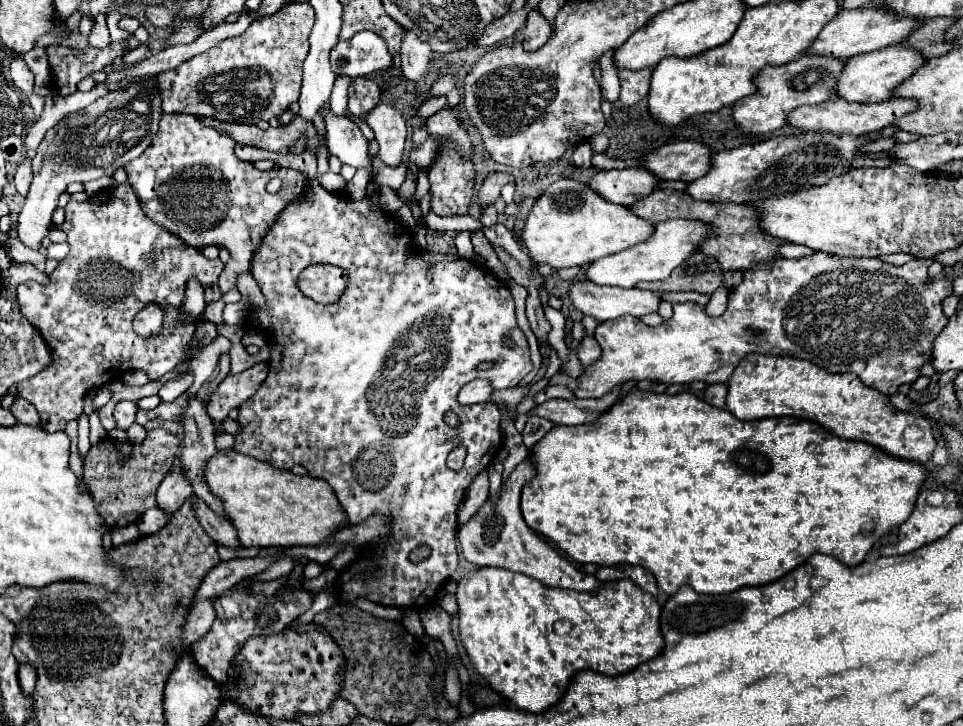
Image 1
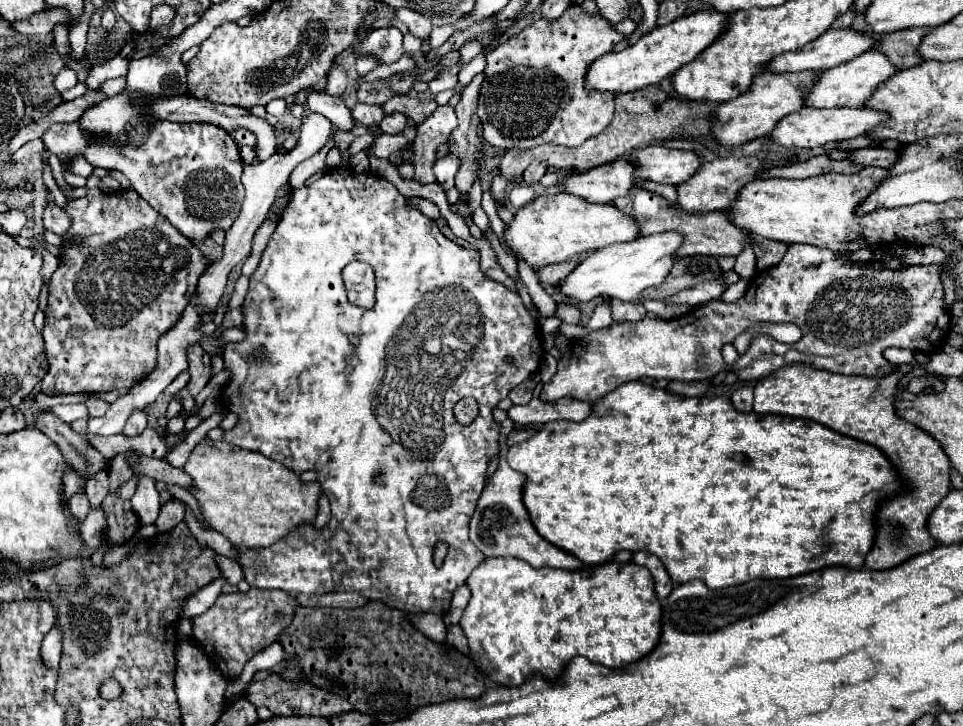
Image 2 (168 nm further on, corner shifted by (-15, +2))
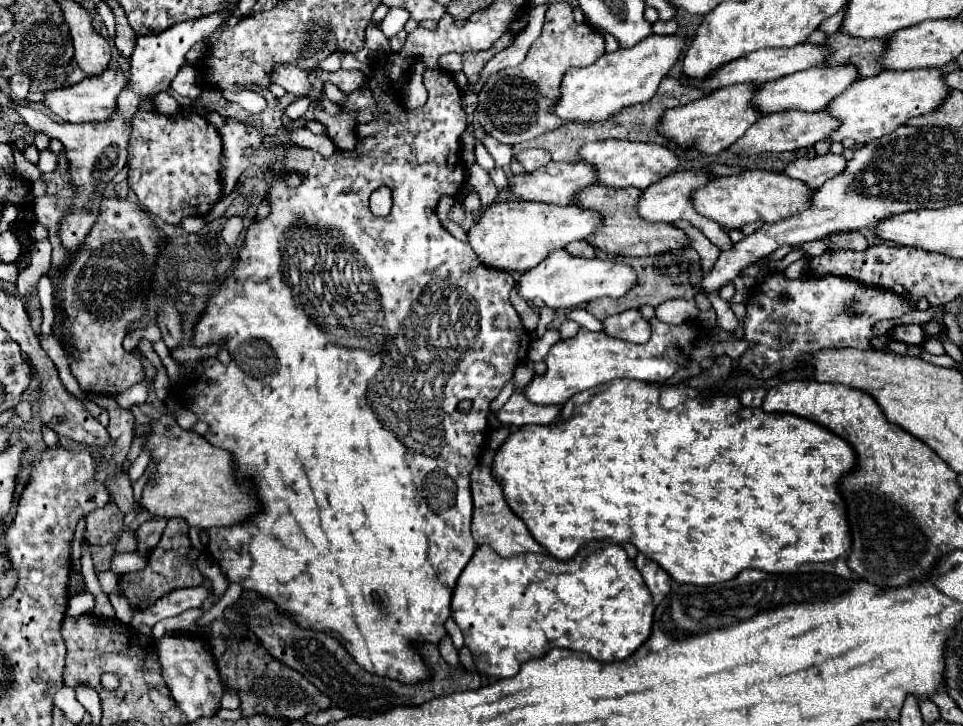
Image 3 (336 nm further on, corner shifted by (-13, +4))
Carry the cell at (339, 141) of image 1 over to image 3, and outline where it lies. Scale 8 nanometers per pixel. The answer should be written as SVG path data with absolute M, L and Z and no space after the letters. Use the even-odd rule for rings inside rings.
M297 63L275 65L273 71L269 73L269 79L297 97L311 93L311 85L307 83L307 71L301 71Z

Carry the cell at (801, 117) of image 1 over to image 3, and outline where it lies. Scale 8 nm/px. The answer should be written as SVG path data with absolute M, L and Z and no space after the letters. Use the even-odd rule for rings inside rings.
M785 111L785 113L767 113L759 121L755 121L735 145L729 147L735 155L761 155L761 153L783 153L795 151L803 147L811 147L821 139L827 139L829 133L837 129L837 119L827 115L825 111L803 113L803 111Z

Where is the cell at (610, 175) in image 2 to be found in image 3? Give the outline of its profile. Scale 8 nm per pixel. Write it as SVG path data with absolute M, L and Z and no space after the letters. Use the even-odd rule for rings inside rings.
M551 161L543 167L539 167L533 173L523 173L523 175L513 175L509 179L507 191L521 199L521 201L533 201L533 203L549 203L549 205L571 205L573 195L581 191L583 187L589 187L597 183L597 173L593 171L591 165L579 161L579 163L557 163Z

